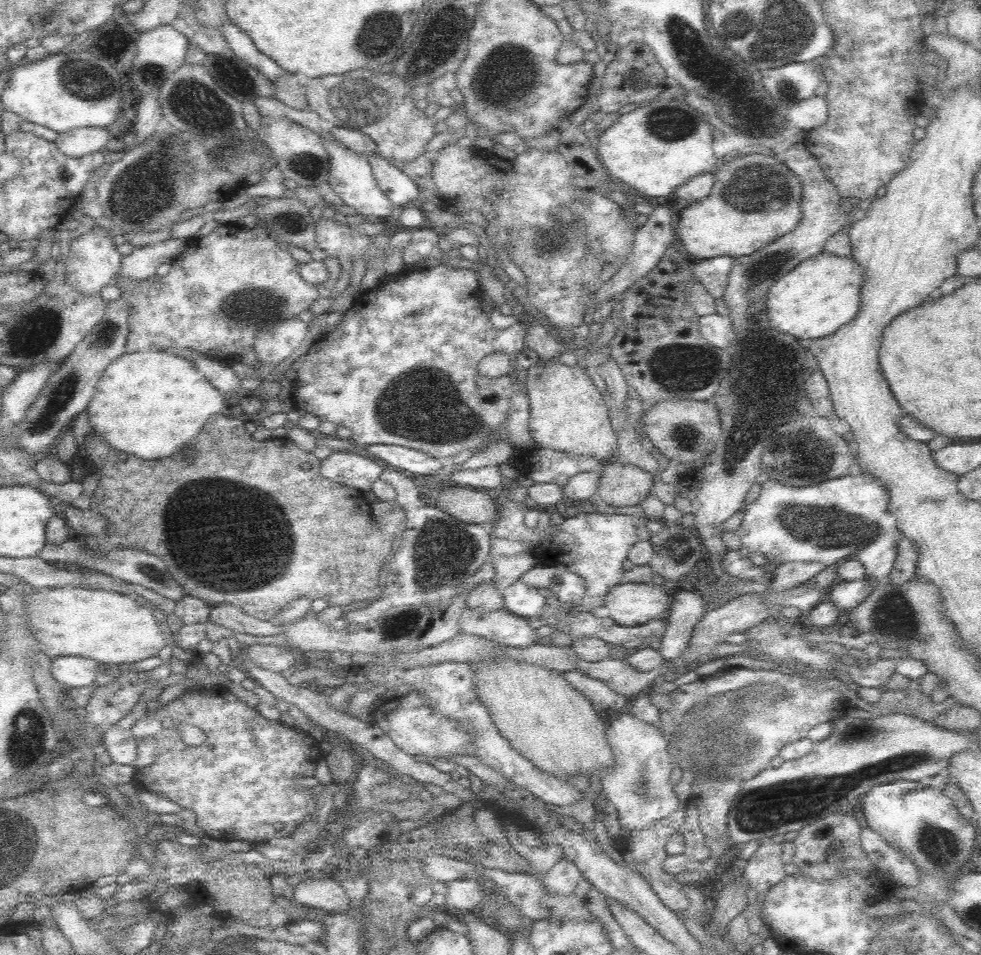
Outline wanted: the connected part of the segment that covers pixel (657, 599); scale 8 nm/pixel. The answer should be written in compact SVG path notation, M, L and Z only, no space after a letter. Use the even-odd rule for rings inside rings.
M626 583L608 592L604 606L616 624L634 627L659 618L670 608L671 601L666 588L648 583Z

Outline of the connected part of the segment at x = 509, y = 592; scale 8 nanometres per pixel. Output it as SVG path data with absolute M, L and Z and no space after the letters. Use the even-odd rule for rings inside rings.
M520 580L503 592L503 607L511 614L526 619L540 618L546 612L547 598L534 588Z

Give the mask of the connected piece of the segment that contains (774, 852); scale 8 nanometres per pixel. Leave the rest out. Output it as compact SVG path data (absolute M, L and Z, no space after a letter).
M762 842L747 860L743 877L748 881L749 886L756 890L758 899L762 899L762 893L786 876L785 864L781 859L782 848L782 843Z

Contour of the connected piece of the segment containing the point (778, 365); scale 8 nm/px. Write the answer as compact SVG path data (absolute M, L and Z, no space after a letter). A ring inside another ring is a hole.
M802 142L794 143L794 146L785 151L784 163L802 183L802 217L796 228L788 234L749 256L734 258L728 284L721 298L730 310L729 317L734 325L738 344L742 342L744 346L736 344L728 347L732 352L732 372L722 380L713 397L721 420L721 435L716 446L694 467L696 478L692 478L692 482L686 480L677 484L678 494L691 502L694 528L703 541L706 561L715 555L724 559L728 554L729 549L722 541L722 524L736 511L743 509L742 502L746 494L762 472L760 456L770 438L777 433L776 426L782 426L794 416L813 413L812 401L808 399L804 387L802 364L806 358L806 348L796 346L798 340L794 336L784 338L780 331L772 332L766 314L766 294L780 276L790 272L803 260L818 256L832 235L847 229L854 222L845 200L838 194L833 182L826 178L822 163L808 147ZM764 330L770 330L772 336L768 336Z

